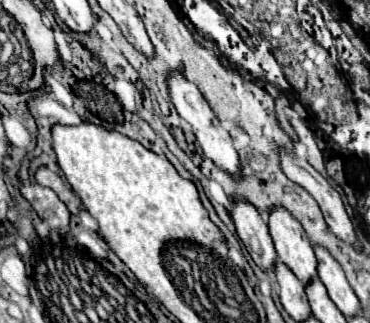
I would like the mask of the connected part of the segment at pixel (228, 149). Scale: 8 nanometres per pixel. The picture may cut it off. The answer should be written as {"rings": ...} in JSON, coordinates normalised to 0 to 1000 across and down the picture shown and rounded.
{"rings":[[[481,214],[454,220],[454,232],[449,232],[449,269],[454,269],[454,294],[459,294],[459,307],[465,307],[465,319],[470,319],[476,344],[481,344],[481,356],[486,356],[497,375],[514,381],[514,393],[519,393],[519,406],[524,406],[535,443],[541,443],[541,455],[551,461],[551,480],[557,480],[562,492],[573,492],[573,498],[578,498],[595,523],[605,523],[605,529],[632,536],[632,542],[649,536],[649,498],[643,498],[643,474],[638,474],[638,461],[632,461],[632,449],[627,449],[627,430],[622,430],[616,406],[595,387],[595,375],[589,375],[589,362],[578,356],[578,344],[568,337],[562,313],[546,300],[541,276],[535,276],[524,257],[503,251],[503,238],[492,238],[492,226],[481,226]]]}

